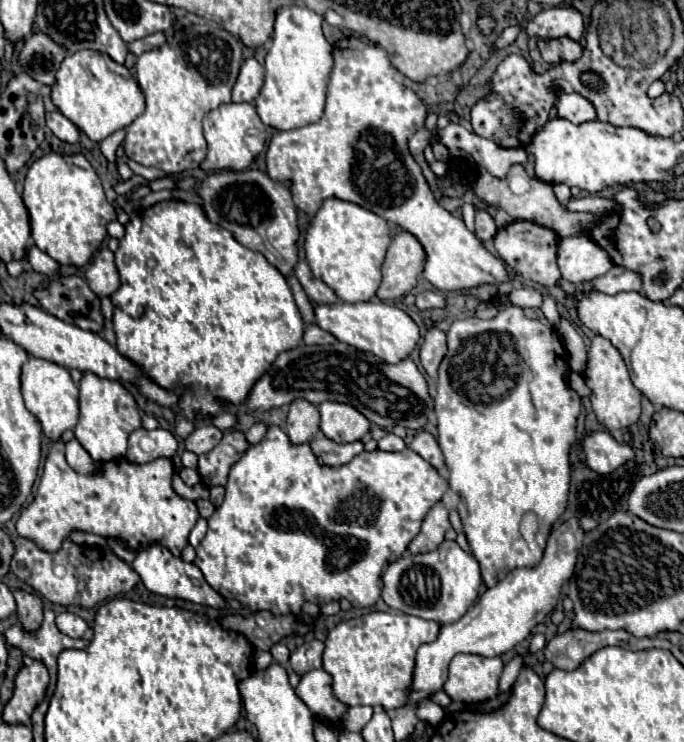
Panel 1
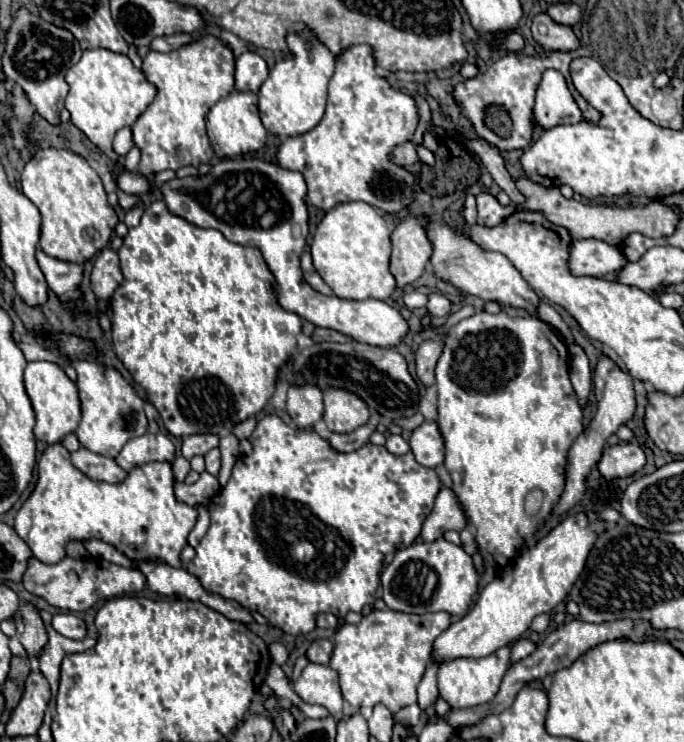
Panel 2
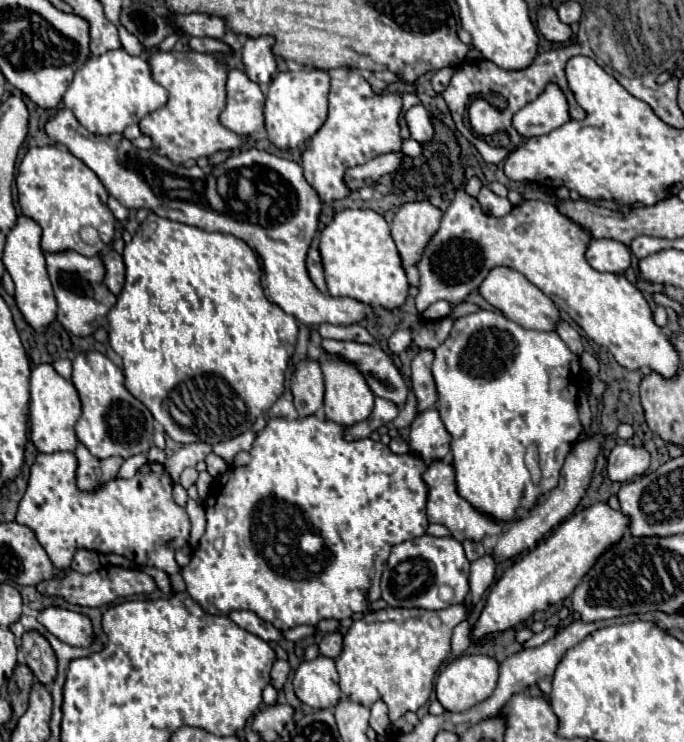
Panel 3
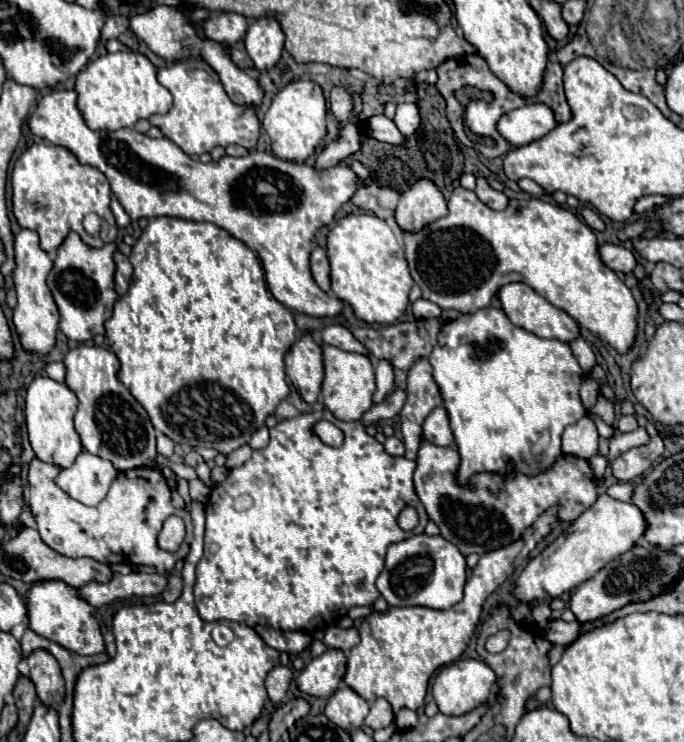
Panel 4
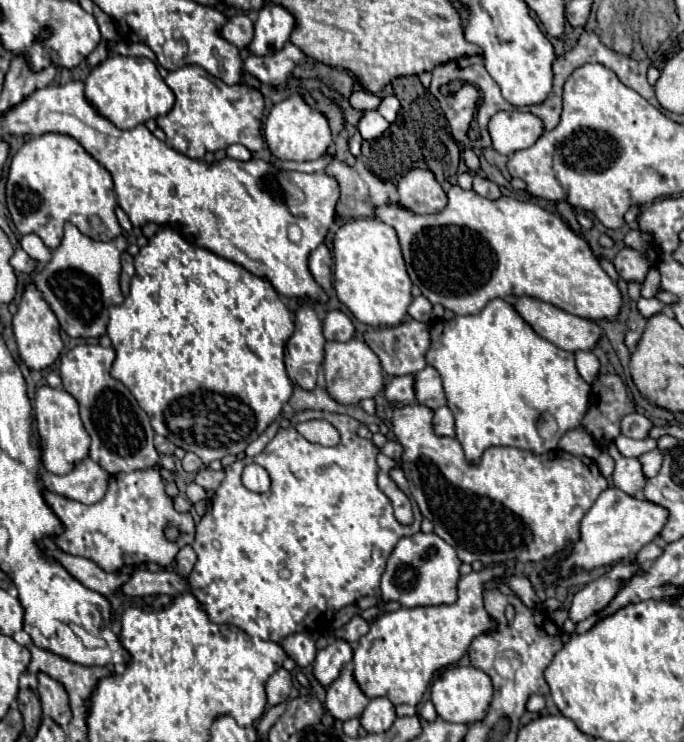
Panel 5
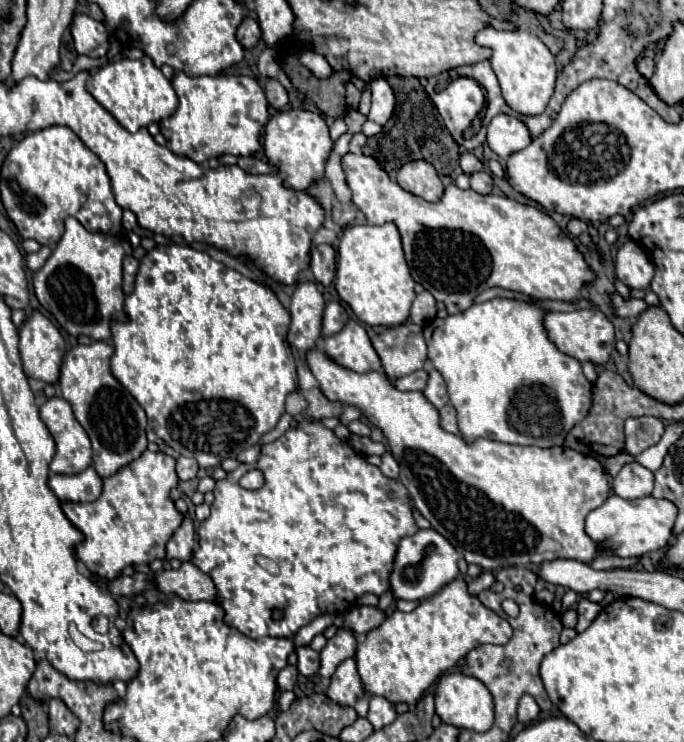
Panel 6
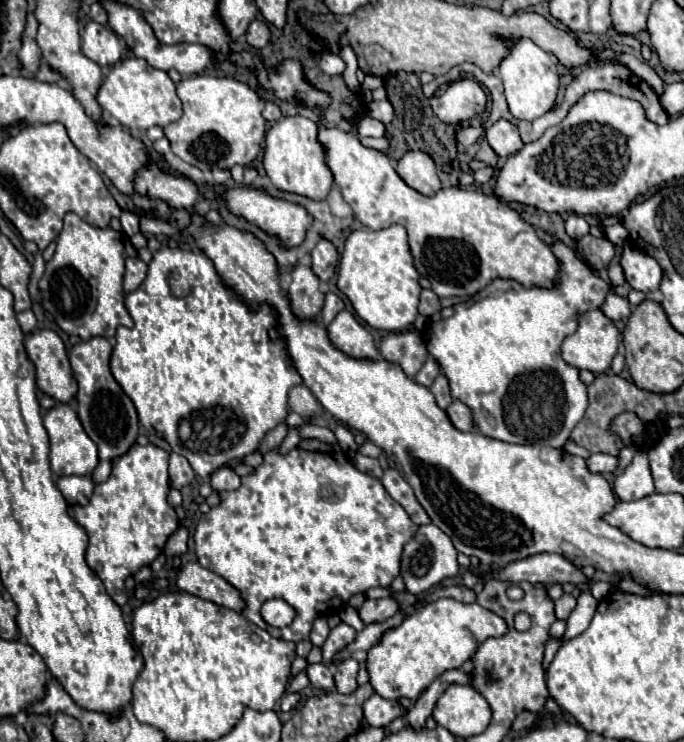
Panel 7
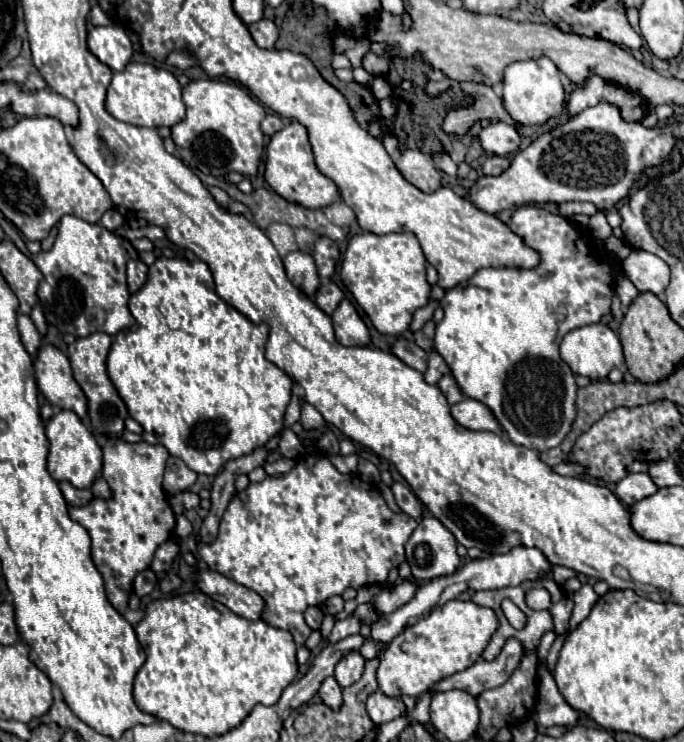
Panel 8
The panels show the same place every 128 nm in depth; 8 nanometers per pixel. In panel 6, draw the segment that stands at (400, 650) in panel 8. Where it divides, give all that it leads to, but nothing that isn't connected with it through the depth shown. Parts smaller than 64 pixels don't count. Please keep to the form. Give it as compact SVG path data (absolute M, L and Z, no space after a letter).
M456 578L454 582L446 584L438 594L422 600L412 612L404 614L400 610L394 610L390 616L386 616L386 620L378 628L370 630L358 642L356 666L366 692L374 696L386 696L386 700L394 704L404 702L408 706L414 706L422 698L422 694L430 688L430 684L440 674L456 666L458 660L464 658L472 648L480 644L506 644L510 636L512 636L510 624L504 618L500 618L496 612L486 608L478 600L478 596L472 596L464 578Z

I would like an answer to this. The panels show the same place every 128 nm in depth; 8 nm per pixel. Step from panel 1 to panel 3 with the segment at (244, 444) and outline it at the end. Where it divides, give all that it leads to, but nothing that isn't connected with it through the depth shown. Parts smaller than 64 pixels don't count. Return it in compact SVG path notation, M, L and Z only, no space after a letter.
M210 452L208 456L206 456L206 466L208 466L208 474L210 476L220 476L220 474L224 474L226 470L228 470L228 464L220 458L220 456L216 456L214 452Z

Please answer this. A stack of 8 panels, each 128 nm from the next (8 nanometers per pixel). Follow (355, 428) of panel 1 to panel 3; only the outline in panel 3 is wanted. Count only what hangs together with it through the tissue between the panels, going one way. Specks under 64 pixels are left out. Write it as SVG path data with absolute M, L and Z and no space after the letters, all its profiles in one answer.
M324 354L320 358L320 366L326 386L326 418L340 426L352 426L366 420L372 412L374 396L364 384L360 372L356 372L356 368L348 368L348 364L340 364L340 360L328 360Z

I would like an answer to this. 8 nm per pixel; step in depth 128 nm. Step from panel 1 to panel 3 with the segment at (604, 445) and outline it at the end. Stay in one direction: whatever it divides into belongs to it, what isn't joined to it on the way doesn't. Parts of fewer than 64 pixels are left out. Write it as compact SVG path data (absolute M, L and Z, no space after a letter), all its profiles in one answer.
M632 444L614 446L608 454L608 478L612 482L630 482L642 476L650 466L650 454Z

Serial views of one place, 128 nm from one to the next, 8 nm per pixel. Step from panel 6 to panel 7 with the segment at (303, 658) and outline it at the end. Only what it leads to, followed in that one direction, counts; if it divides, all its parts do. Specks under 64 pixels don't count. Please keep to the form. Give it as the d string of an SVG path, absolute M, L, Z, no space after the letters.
M308 664L306 666L306 674L310 678L310 684L316 686L316 688L332 688L334 686L334 676L332 676L332 670L326 668L324 664Z

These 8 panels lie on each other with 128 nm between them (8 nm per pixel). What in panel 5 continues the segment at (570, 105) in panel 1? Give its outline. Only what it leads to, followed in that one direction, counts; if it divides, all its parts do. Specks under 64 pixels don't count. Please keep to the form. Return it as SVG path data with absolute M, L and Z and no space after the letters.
M514 110L514 112L498 112L490 120L490 136L492 136L492 146L500 154L514 154L518 150L530 148L544 132L544 122L524 110Z

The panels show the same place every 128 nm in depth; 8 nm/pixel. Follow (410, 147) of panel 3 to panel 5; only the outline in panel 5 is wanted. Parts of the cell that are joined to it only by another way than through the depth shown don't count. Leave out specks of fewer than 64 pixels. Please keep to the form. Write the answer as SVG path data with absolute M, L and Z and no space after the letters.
M370 110L368 114L364 114L360 118L360 136L364 140L374 140L374 138L380 138L388 128L390 128L390 122L386 118L382 118L378 112Z

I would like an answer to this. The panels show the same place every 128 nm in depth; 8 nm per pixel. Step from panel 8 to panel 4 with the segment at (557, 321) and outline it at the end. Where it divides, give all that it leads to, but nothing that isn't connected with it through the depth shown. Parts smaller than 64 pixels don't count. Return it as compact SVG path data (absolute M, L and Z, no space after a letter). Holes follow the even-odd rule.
M482 308L446 322L428 360L434 368L434 380L442 392L460 454L458 484L462 488L468 488L470 478L478 472L508 476L508 462L514 464L516 474L534 474L542 468L550 470L562 456L560 436L564 428L586 414L578 396L584 370L574 358L570 346L560 340L538 338L524 328L514 326L500 308ZM542 432L550 432L550 444L540 458L534 458L530 456L530 444L534 444Z

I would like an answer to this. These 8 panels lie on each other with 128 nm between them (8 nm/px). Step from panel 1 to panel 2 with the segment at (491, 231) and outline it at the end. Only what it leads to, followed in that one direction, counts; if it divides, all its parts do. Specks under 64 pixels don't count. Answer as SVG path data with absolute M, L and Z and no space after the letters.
M478 194L476 196L476 204L478 204L478 224L480 226L498 226L504 218L508 218L510 214L514 214L514 206L500 206L498 200L490 194Z

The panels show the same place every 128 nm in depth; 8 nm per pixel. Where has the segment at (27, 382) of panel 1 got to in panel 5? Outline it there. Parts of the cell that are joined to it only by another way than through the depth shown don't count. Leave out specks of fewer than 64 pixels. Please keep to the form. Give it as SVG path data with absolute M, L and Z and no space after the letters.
M48 384L36 388L34 396L34 422L38 430L42 466L52 474L68 474L82 458L88 456L90 436L78 416L78 402L66 390L50 388Z

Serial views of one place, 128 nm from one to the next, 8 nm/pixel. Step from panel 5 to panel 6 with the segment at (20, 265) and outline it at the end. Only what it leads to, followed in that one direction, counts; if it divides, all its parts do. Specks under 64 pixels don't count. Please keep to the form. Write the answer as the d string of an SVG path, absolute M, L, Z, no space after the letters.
M42 246L40 248L40 252L34 252L34 254L26 254L24 256L24 262L26 262L26 266L30 268L30 270L40 270L42 266L44 266L44 262L46 262L46 258L50 256L50 248L48 246Z

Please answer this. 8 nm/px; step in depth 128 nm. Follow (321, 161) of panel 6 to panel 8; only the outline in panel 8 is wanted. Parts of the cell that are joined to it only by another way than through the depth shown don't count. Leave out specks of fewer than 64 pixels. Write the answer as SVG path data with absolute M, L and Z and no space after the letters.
M292 120L288 126L278 130L270 138L270 142L266 146L266 172L264 172L264 178L276 194L284 196L290 202L304 204L304 208L324 208L324 206L340 200L336 184L316 168L312 146L308 142L306 126L302 126L296 120Z

